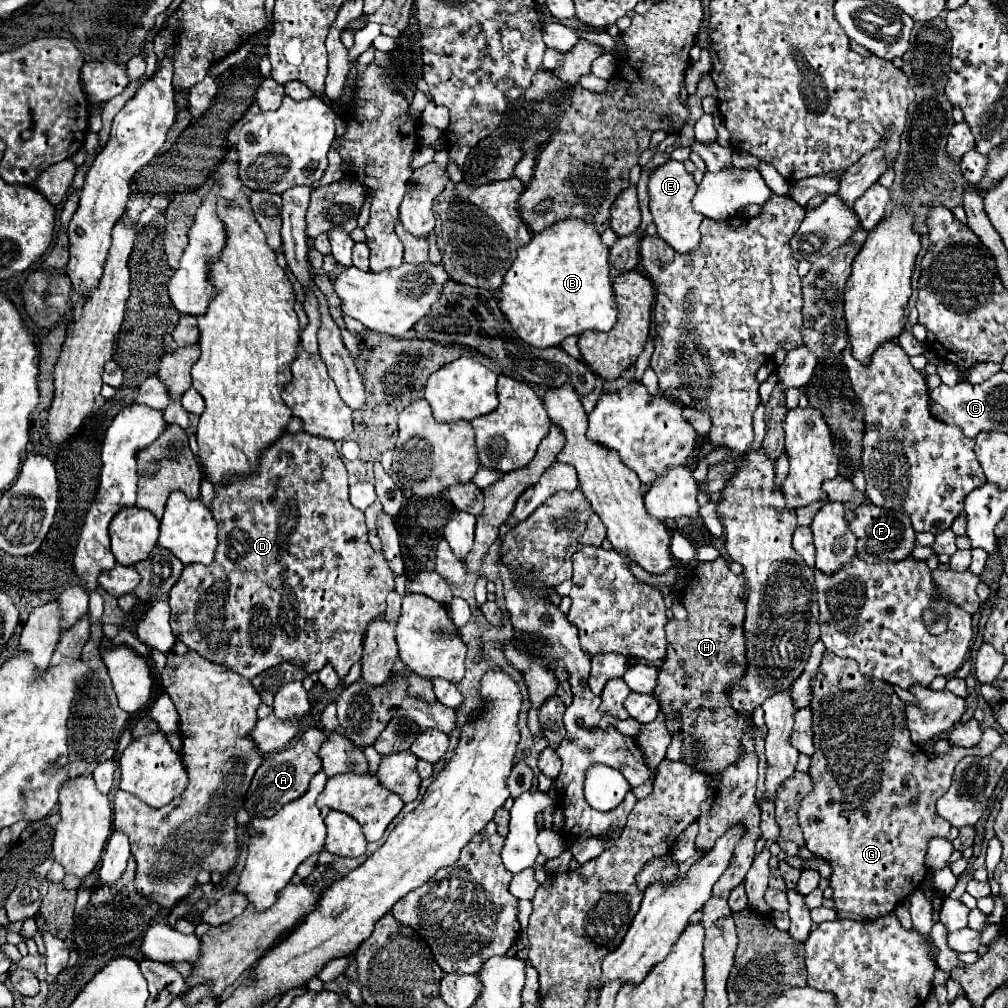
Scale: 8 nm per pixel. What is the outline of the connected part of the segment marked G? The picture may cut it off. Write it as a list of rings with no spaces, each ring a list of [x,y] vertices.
[[[824,652],[818,674],[810,682],[810,690],[816,752],[810,764],[814,788],[806,794],[808,798],[804,798],[798,808],[804,844],[832,868],[830,888],[838,918],[850,918],[856,922],[874,920],[890,914],[896,904],[910,896],[924,880],[928,840],[932,836],[944,838],[950,832],[948,822],[936,814],[936,800],[946,794],[952,772],[964,756],[982,756],[982,740],[974,748],[952,746],[946,754],[928,758],[910,740],[904,702],[900,702],[894,688],[888,682],[860,674],[854,660],[840,658],[832,652]]]

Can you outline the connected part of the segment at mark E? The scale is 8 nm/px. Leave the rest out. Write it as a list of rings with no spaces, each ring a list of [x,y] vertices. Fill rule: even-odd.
[[[670,160],[662,166],[658,166],[654,172],[650,172],[648,178],[648,196],[650,196],[650,212],[652,220],[656,224],[658,236],[664,238],[676,252],[692,252],[700,242],[700,222],[702,214],[694,212],[692,198],[696,194],[694,178],[686,172],[682,162]]]

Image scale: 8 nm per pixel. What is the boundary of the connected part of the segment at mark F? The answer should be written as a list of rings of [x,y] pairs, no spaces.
[[[864,502],[856,508],[856,518],[850,522],[850,530],[854,532],[856,540],[856,556],[862,558],[864,562],[876,564],[880,562],[900,562],[904,558],[910,556],[912,548],[914,548],[914,538],[916,532],[912,530],[910,518],[904,516],[904,512],[892,512],[892,510],[884,510],[874,506],[872,502]]]

